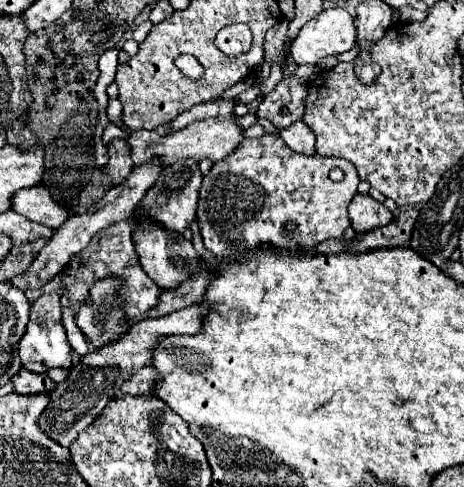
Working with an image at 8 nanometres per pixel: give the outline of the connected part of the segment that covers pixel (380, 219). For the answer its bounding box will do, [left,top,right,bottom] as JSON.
[348,193,394,233]

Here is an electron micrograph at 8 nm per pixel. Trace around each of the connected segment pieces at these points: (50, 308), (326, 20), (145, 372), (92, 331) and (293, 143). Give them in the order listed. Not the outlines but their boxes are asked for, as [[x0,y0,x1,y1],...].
[[18,293,72,373],[290,7,356,65],[116,365,158,395],[76,277,128,347],[280,121,316,155]]

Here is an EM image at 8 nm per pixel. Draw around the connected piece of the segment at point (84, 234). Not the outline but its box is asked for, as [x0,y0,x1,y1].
[12,161,162,291]

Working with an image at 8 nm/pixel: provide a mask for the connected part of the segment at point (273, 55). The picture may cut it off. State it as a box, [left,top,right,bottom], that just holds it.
[264,21,288,65]

